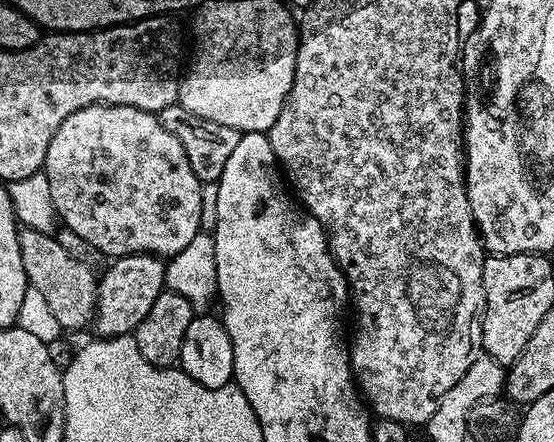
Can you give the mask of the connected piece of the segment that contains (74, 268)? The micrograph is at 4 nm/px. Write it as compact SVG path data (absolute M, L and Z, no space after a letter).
M21 227L18 231L18 246L22 250L22 266L26 270L26 278L34 290L42 293L42 298L50 306L50 312L57 319L61 329L84 328L93 323L96 310L97 273L90 266L70 258L70 254L59 245L57 237L47 232L39 232L33 228Z

